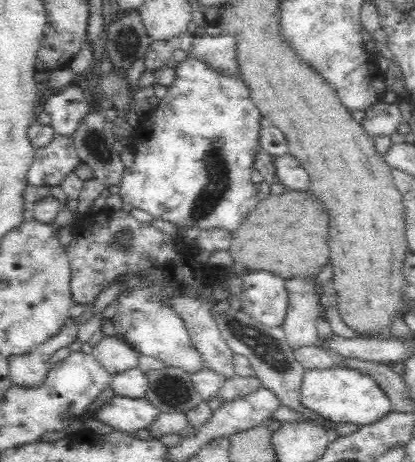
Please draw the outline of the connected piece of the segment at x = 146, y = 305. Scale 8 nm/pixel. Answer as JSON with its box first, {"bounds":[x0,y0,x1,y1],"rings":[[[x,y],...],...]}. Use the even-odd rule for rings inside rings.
{"bounds":[65,208,251,374],"rings":[[[108,208],[107,211],[85,214],[77,220],[72,231],[73,239],[65,248],[66,256],[70,261],[70,286],[74,303],[91,309],[97,297],[105,289],[119,285],[121,291],[117,295],[117,307],[113,317],[110,317],[116,329],[114,335],[131,347],[135,354],[155,357],[166,366],[183,369],[189,374],[203,369],[203,360],[190,340],[185,320],[179,316],[178,310],[175,309],[175,305],[171,305],[171,301],[175,297],[190,297],[200,301],[203,291],[209,291],[211,305],[220,301],[229,301],[231,290],[229,291],[227,287],[231,285],[231,281],[227,277],[243,280],[251,270],[239,268],[239,271],[235,271],[232,265],[221,267],[208,262],[201,263],[195,259],[197,248],[187,245],[181,235],[167,235],[149,223],[140,223],[129,212],[121,209],[115,211]]]}

